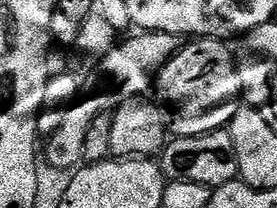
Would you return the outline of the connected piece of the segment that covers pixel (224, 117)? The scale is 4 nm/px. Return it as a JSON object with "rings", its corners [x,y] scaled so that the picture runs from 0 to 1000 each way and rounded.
{"rings":[[[697,183],[653,221],[567,361],[556,457],[599,519],[599,572],[625,654],[740,649],[812,625],[852,519],[870,510],[866,327],[841,231],[834,245],[823,226],[834,221],[805,188]]]}

